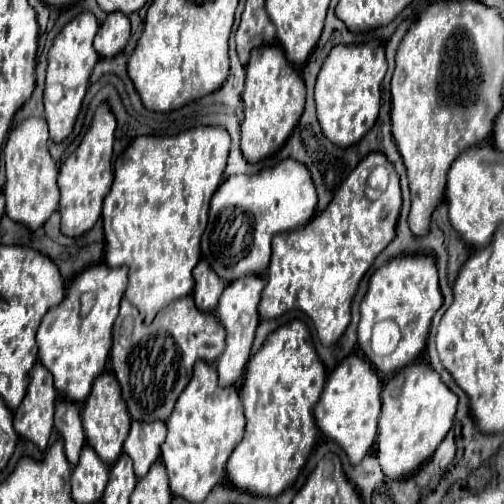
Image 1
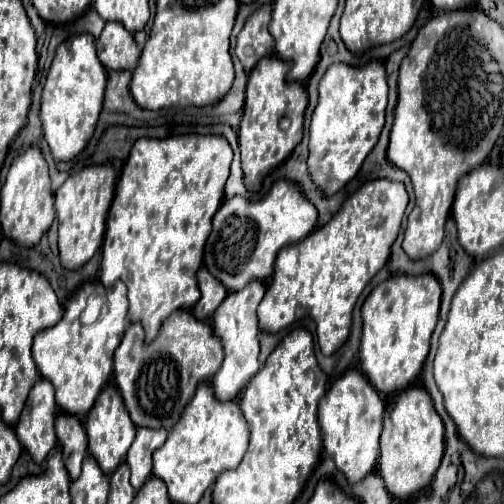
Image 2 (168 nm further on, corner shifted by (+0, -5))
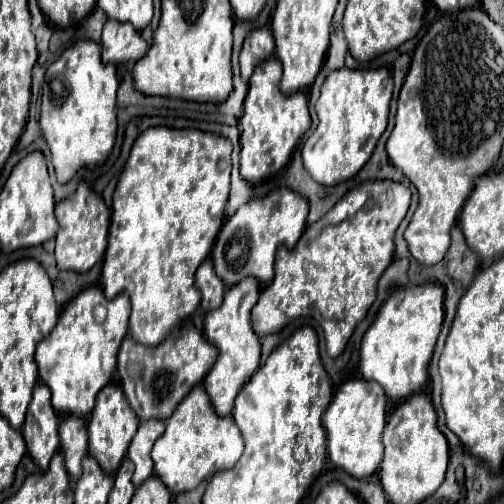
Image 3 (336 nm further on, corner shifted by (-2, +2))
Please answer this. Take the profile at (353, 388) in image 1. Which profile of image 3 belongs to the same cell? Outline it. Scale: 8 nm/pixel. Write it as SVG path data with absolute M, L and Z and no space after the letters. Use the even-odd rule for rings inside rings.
M358 377L342 383L322 417L322 425L328 435L328 455L334 465L356 479L372 477L378 471L384 453L380 435L386 425L386 393L382 393L380 385Z

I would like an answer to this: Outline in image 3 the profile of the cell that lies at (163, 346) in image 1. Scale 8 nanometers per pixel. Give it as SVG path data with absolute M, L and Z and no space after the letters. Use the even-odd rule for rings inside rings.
M184 321L180 329L168 335L156 347L144 347L130 335L124 337L118 351L118 373L122 379L124 395L140 421L162 419L166 421L178 403L190 393L194 385L204 381L206 373L218 359L218 347L214 347L192 321Z

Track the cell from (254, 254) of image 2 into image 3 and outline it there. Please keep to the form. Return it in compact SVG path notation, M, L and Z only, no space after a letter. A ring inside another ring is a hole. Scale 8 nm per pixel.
M282 187L278 191L268 193L266 197L250 199L234 215L230 215L218 233L210 255L214 269L218 277L222 277L226 287L236 285L244 277L256 277L262 285L270 283L274 277L276 247L286 245L288 249L292 249L296 245L298 237L306 227L308 211L310 211L310 203L304 195L288 187ZM278 199L280 199L280 207L278 211L274 211Z

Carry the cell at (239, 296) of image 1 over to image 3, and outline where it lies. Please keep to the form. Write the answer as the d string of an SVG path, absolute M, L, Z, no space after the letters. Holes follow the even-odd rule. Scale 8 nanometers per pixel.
M246 277L244 281L226 291L226 297L218 309L206 313L204 317L204 335L218 347L218 361L206 375L204 385L210 401L214 401L214 409L218 409L218 415L222 417L232 411L238 391L260 365L260 339L250 325L250 311L256 305L258 295L260 281L254 277Z

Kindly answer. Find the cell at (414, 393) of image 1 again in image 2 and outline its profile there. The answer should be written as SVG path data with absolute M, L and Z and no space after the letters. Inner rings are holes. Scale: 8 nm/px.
M412 386L392 398L384 412L384 428L380 436L380 460L378 472L392 496L408 500L424 490L436 468L440 466L444 450L444 424L434 410L430 394L422 386Z

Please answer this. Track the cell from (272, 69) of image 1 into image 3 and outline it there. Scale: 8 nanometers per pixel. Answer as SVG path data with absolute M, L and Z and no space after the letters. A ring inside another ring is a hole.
M270 57L262 61L248 83L248 95L244 101L244 113L240 117L240 175L250 185L262 183L268 177L282 171L290 155L300 141L300 137L310 129L310 115L308 115L308 97L304 91L284 95L278 87L282 77L282 65L278 59Z

